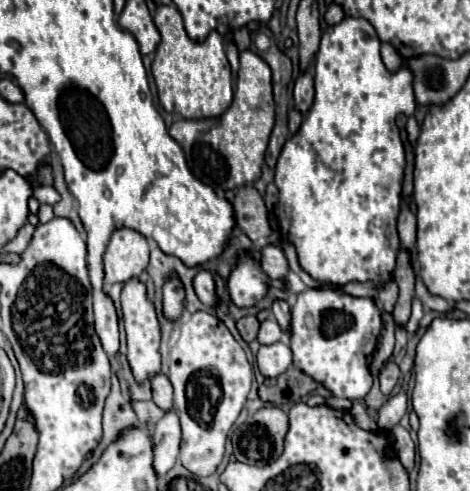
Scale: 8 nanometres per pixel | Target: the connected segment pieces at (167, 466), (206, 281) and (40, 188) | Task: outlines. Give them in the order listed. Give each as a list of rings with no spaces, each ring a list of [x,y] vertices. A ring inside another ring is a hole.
[[[168,411],[156,423],[152,433],[152,445],[154,445],[154,471],[156,475],[164,475],[174,467],[180,447],[180,423],[174,411]]]
[[[198,271],[192,279],[192,285],[194,285],[194,291],[198,295],[198,299],[212,307],[216,303],[216,295],[214,295],[214,281],[212,281],[212,273],[210,271]]]
[[[36,185],[34,187],[34,197],[40,203],[48,203],[48,205],[54,205],[54,203],[60,201],[60,193],[52,185]]]

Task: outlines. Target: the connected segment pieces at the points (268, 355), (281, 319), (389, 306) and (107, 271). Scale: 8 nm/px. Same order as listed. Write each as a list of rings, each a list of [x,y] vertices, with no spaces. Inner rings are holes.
[[[272,343],[272,347],[260,347],[258,351],[258,369],[264,377],[282,375],[292,365],[292,351],[288,345]]]
[[[274,301],[272,303],[272,313],[276,315],[276,319],[278,319],[278,325],[282,327],[282,331],[286,331],[286,333],[290,333],[290,307],[288,307],[288,303],[286,301]]]
[[[388,281],[388,283],[380,289],[378,301],[380,301],[380,305],[384,307],[384,311],[392,313],[394,305],[396,305],[396,301],[398,301],[398,285],[396,285],[396,281]]]
[[[116,229],[104,253],[104,281],[124,283],[148,265],[148,241],[134,229]]]

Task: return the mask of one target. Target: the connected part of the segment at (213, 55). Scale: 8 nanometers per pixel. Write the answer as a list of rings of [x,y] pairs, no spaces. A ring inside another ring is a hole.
[[[160,5],[154,11],[154,25],[162,41],[156,49],[152,75],[162,107],[168,113],[180,113],[184,119],[220,117],[232,105],[232,73],[222,35],[212,31],[204,43],[194,43],[186,35],[180,11],[174,5]]]

